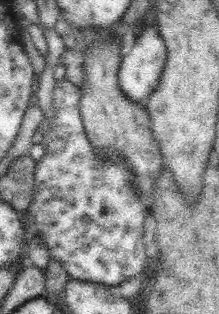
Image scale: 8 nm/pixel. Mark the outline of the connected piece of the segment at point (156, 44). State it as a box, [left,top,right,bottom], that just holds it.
[118,21,167,107]

